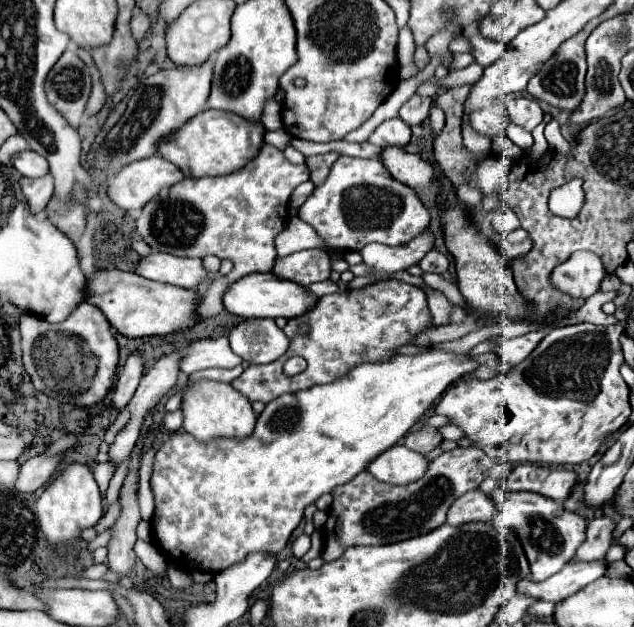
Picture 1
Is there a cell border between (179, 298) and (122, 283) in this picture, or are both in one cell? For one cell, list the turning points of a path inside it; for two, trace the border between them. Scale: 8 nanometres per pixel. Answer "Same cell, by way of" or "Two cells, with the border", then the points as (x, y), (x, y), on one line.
Same cell, by way of (149, 296)

